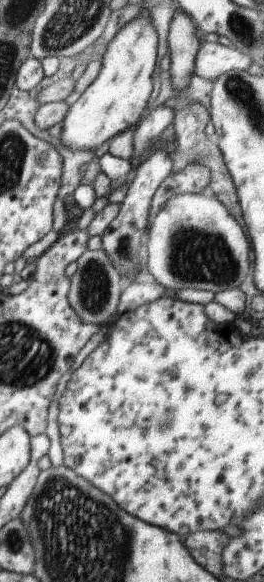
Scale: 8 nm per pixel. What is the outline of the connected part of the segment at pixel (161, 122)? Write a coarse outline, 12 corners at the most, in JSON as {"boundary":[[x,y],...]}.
{"boundary":[[160,104],[136,127],[134,155],[174,120],[172,107]]}

